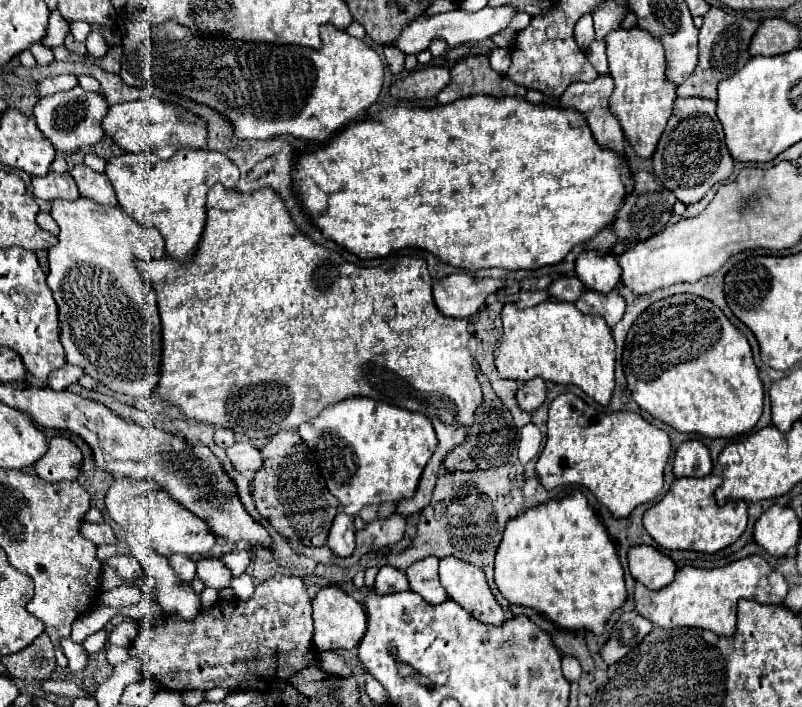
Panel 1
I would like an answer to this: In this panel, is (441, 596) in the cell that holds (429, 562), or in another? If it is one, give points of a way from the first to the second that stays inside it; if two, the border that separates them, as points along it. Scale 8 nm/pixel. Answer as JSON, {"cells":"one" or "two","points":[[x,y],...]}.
{"cells":"one","points":[[415,581]]}

